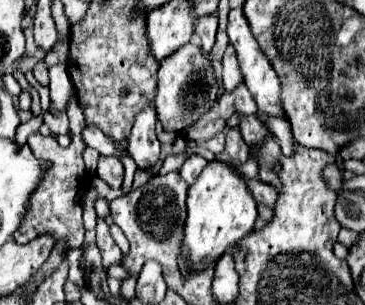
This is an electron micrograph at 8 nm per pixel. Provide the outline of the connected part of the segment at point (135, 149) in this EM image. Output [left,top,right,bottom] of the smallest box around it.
[127,102,159,168]

